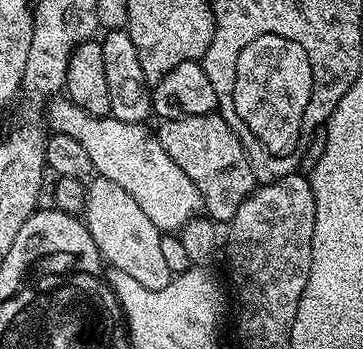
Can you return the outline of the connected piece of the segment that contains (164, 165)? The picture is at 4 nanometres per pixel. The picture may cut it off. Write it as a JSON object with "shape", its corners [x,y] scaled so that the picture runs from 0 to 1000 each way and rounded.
{"shape":[[[179,272],[152,275],[129,301],[138,304],[127,312],[129,338],[124,335],[124,344],[132,358],[132,344],[138,344],[135,367],[152,381],[198,387],[198,398],[209,398],[209,410],[223,410],[231,433],[242,433],[251,487],[267,504],[314,519],[320,536],[342,536],[342,547],[353,547],[353,559],[364,559],[364,570],[375,570],[375,582],[386,582],[386,599],[408,616],[408,628],[424,633],[424,648],[438,662],[499,662],[523,630],[548,619],[556,599],[556,562],[534,544],[529,513],[518,513],[507,501],[507,490],[496,490],[496,479],[485,479],[485,467],[474,467],[463,433],[452,433],[452,421],[441,421],[433,390],[416,372],[410,381],[399,355],[342,352],[300,330],[267,335]]]}

